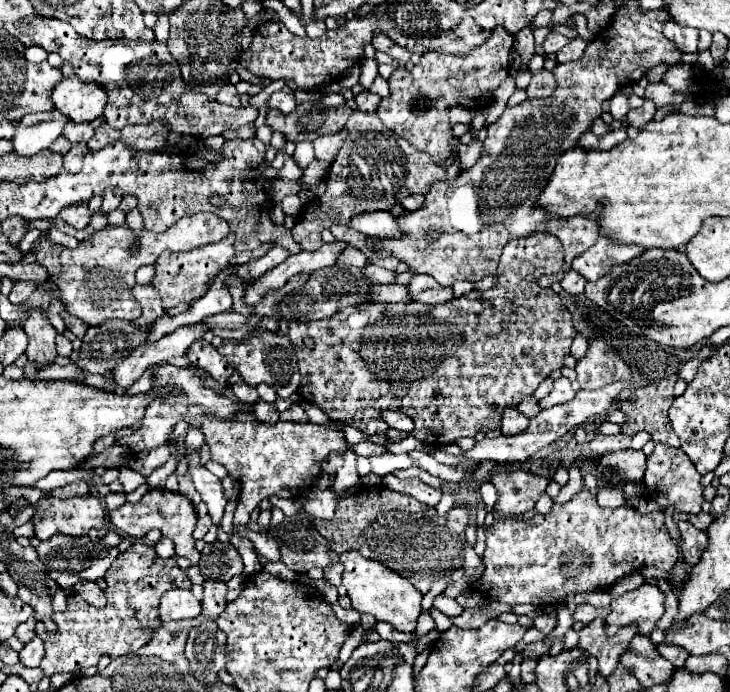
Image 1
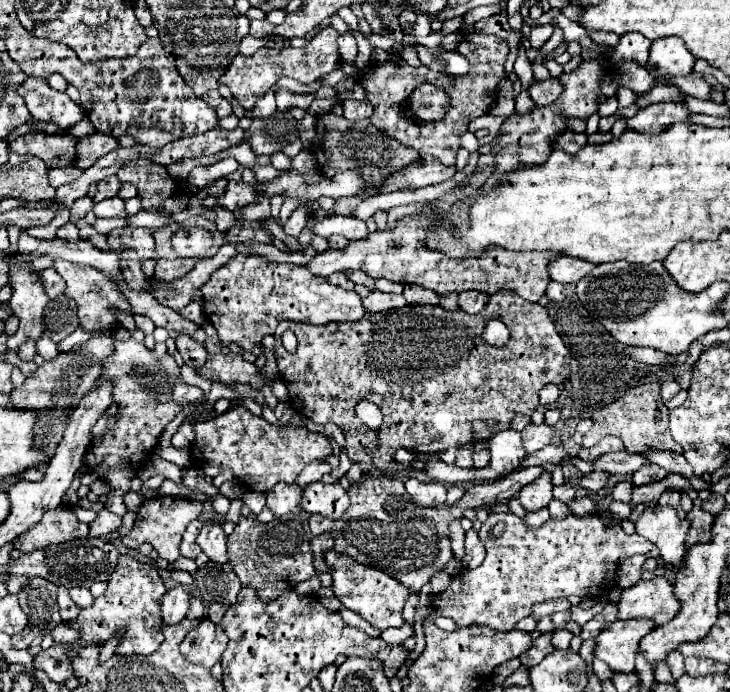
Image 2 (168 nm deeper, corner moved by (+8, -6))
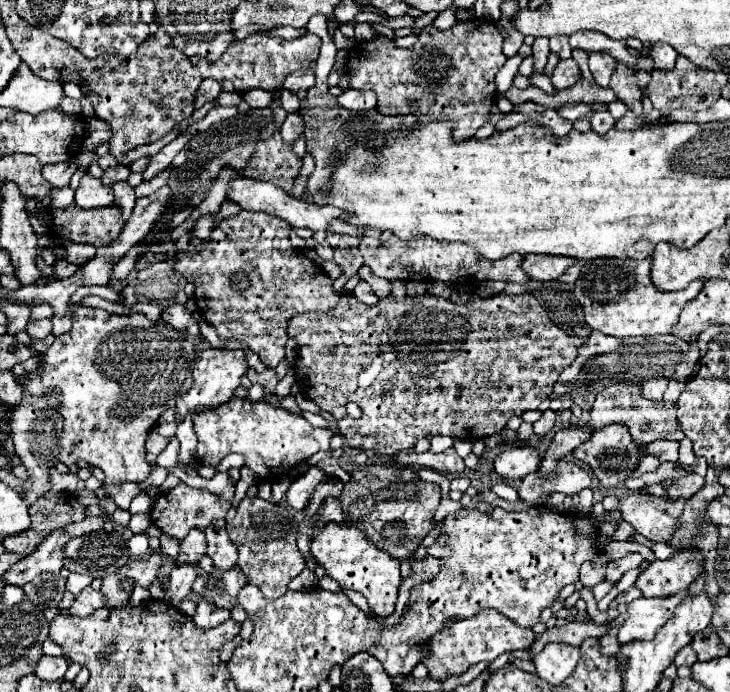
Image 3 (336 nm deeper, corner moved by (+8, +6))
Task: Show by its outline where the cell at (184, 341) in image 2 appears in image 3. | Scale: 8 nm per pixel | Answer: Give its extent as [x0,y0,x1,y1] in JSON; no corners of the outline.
[162,304,196,332]

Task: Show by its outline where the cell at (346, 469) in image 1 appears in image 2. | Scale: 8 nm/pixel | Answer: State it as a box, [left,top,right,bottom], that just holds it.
[300,482,350,518]

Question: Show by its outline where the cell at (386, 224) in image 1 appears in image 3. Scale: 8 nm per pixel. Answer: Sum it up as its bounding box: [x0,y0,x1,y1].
[226,176,344,232]

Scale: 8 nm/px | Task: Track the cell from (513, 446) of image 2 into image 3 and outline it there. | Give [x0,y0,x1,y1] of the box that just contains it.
[494,446,540,478]

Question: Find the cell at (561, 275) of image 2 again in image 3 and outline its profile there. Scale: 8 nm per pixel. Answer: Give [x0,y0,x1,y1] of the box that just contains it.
[524,256,578,280]

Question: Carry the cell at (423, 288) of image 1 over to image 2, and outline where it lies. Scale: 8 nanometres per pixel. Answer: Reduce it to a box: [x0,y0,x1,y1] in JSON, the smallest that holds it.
[364,292,406,312]

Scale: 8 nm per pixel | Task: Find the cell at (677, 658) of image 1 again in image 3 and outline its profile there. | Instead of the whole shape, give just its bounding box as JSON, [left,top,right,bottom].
[674,646,696,666]

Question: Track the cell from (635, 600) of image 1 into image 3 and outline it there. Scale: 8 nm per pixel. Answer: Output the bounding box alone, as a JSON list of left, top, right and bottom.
[634,550,704,598]

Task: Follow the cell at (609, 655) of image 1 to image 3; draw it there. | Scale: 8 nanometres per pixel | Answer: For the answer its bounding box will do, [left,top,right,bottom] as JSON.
[618,592,688,644]

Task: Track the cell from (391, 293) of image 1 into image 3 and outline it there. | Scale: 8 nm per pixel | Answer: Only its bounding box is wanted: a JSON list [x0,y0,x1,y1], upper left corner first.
[174,210,340,368]

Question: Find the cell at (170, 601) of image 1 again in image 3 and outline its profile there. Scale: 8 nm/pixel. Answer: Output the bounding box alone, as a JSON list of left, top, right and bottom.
[164,564,196,606]

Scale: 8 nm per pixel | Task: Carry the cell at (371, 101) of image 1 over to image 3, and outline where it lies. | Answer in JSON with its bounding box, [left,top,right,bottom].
[338,88,376,112]

